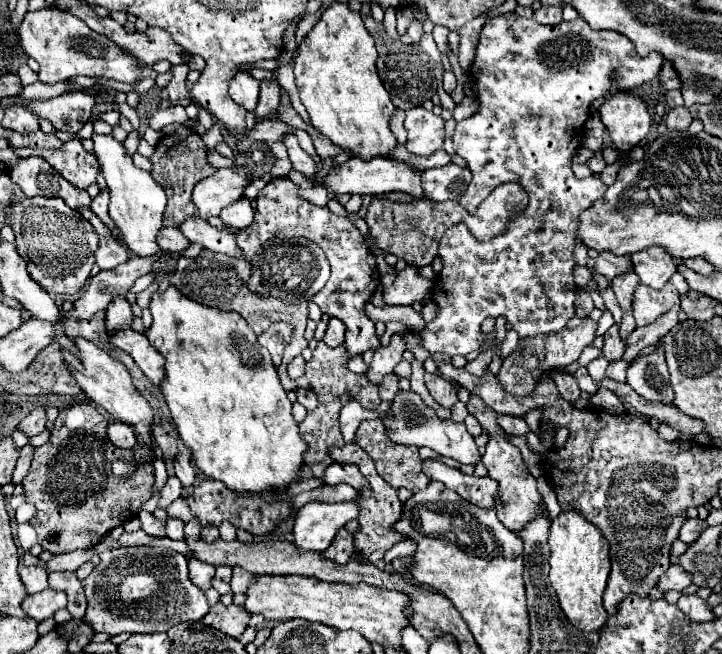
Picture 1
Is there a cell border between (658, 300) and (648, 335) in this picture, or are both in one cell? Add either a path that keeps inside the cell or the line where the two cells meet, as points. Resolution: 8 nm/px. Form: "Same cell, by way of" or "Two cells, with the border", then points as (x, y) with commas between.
Two cells, with the border (637, 327), (652, 324), (654, 320), (659, 319), (666, 312), (672, 311), (672, 308), (680, 305)

